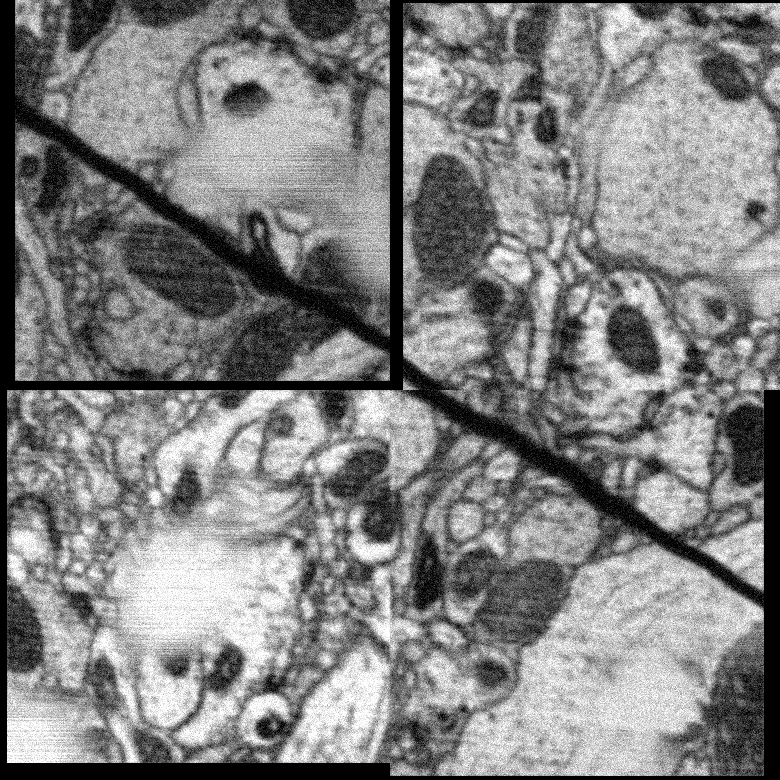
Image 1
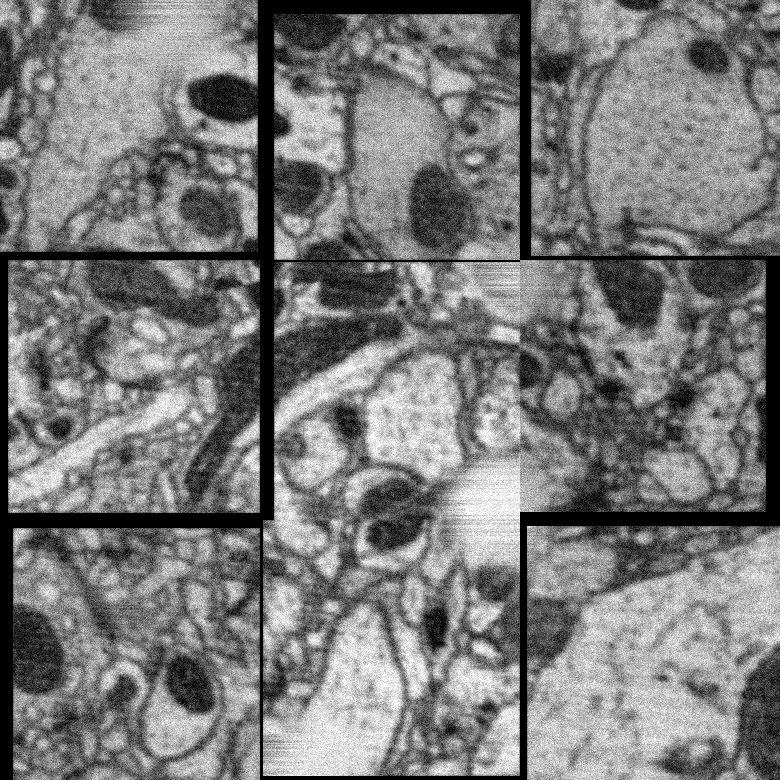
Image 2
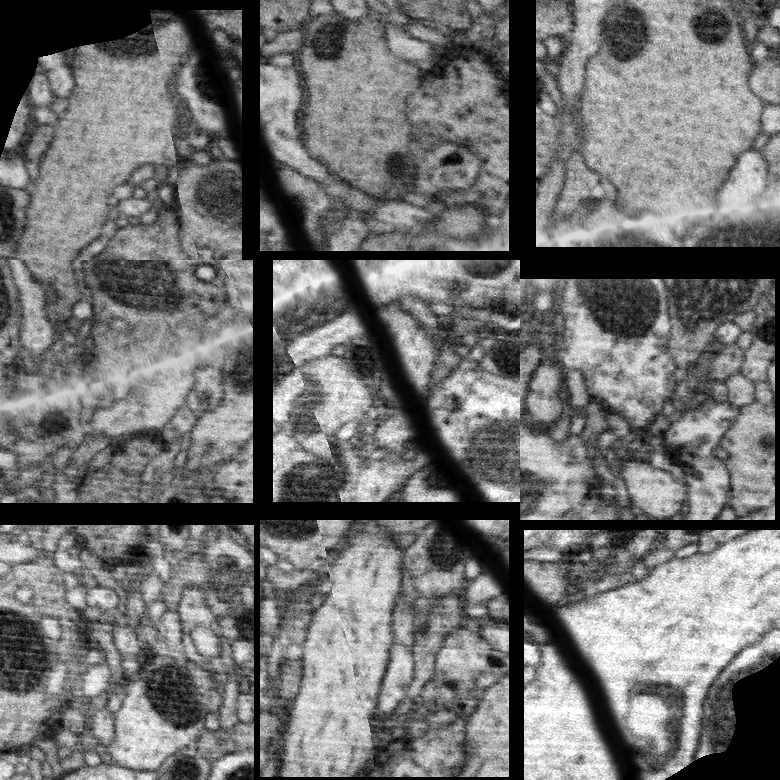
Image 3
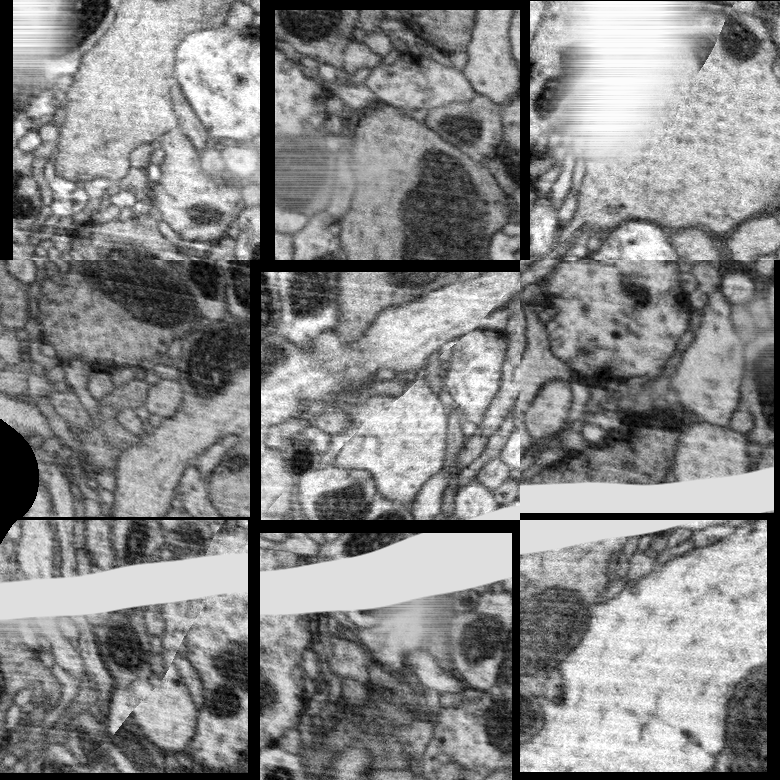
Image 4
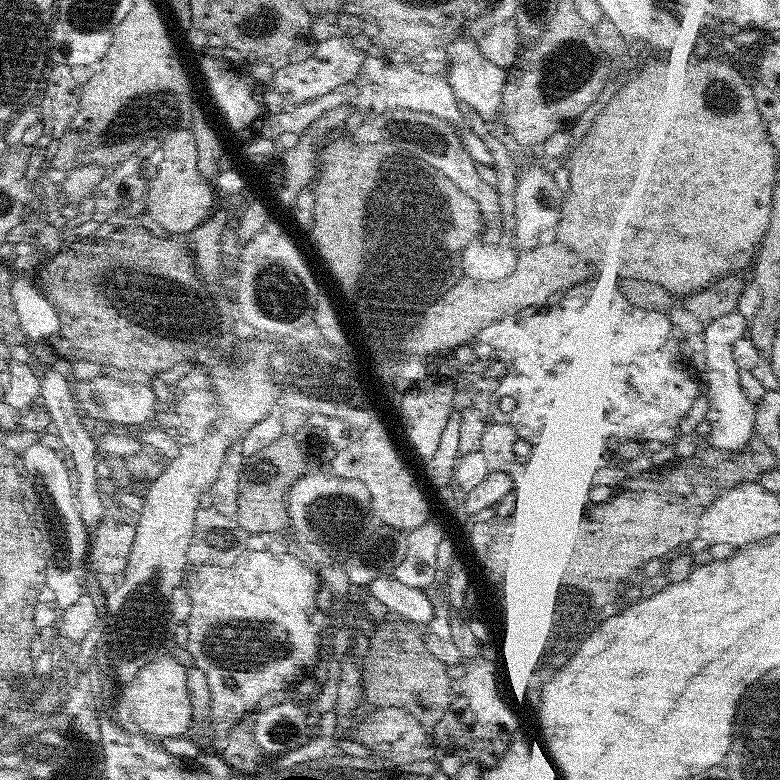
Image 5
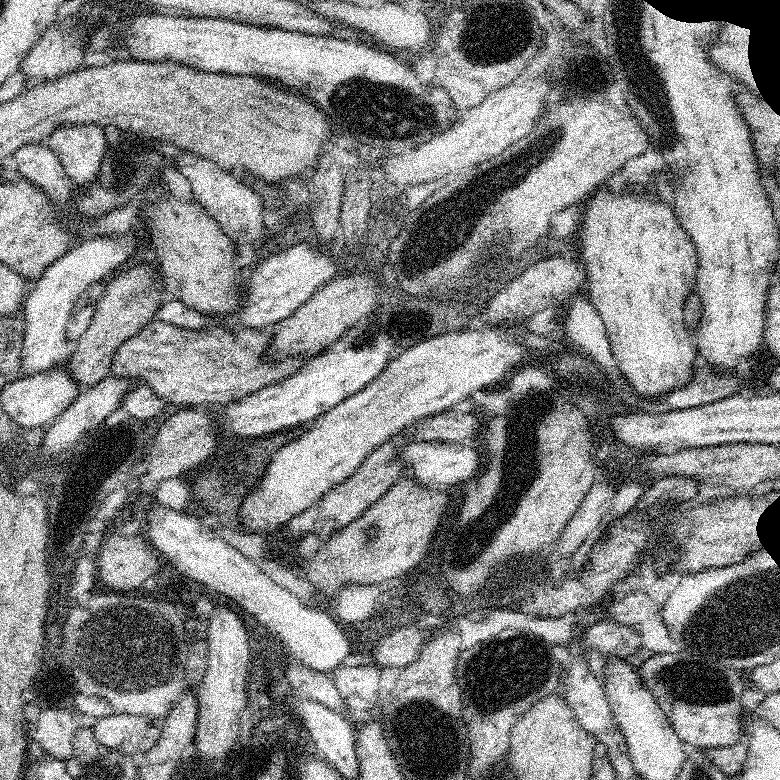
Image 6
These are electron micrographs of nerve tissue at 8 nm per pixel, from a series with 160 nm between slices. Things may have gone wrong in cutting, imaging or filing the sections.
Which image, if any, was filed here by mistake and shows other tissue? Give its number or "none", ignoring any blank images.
6

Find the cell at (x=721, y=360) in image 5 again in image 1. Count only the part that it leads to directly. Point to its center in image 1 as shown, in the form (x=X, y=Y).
(x=681, y=438)

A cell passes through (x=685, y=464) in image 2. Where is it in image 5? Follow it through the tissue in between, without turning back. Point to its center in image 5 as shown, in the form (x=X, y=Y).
(x=746, y=514)

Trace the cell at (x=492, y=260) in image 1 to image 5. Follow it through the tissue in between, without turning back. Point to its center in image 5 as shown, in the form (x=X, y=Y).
(x=484, y=262)

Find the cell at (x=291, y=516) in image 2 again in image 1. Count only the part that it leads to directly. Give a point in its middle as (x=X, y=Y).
(x=246, y=452)

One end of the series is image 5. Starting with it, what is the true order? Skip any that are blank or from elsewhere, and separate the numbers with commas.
5, 4, 1, 2, 3

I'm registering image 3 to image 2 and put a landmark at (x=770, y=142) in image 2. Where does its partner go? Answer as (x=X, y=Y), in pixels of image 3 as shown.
(x=773, y=124)

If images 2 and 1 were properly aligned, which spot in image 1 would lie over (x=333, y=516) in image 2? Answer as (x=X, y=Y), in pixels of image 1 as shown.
(x=320, y=486)

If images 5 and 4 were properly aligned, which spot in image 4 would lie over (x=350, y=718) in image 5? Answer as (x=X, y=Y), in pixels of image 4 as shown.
(x=345, y=768)

